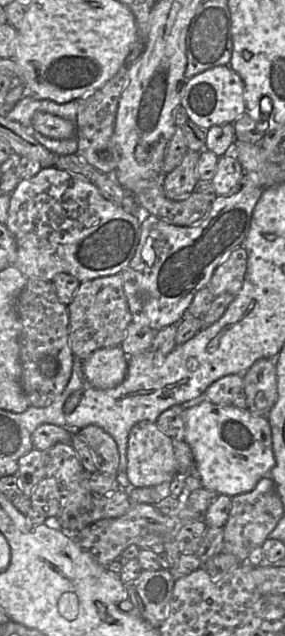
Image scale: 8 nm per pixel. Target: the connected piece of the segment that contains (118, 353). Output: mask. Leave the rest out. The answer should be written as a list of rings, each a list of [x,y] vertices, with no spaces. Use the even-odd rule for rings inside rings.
[[[121,346],[95,350],[82,363],[86,383],[98,389],[111,389],[125,378],[128,368],[128,356]]]

